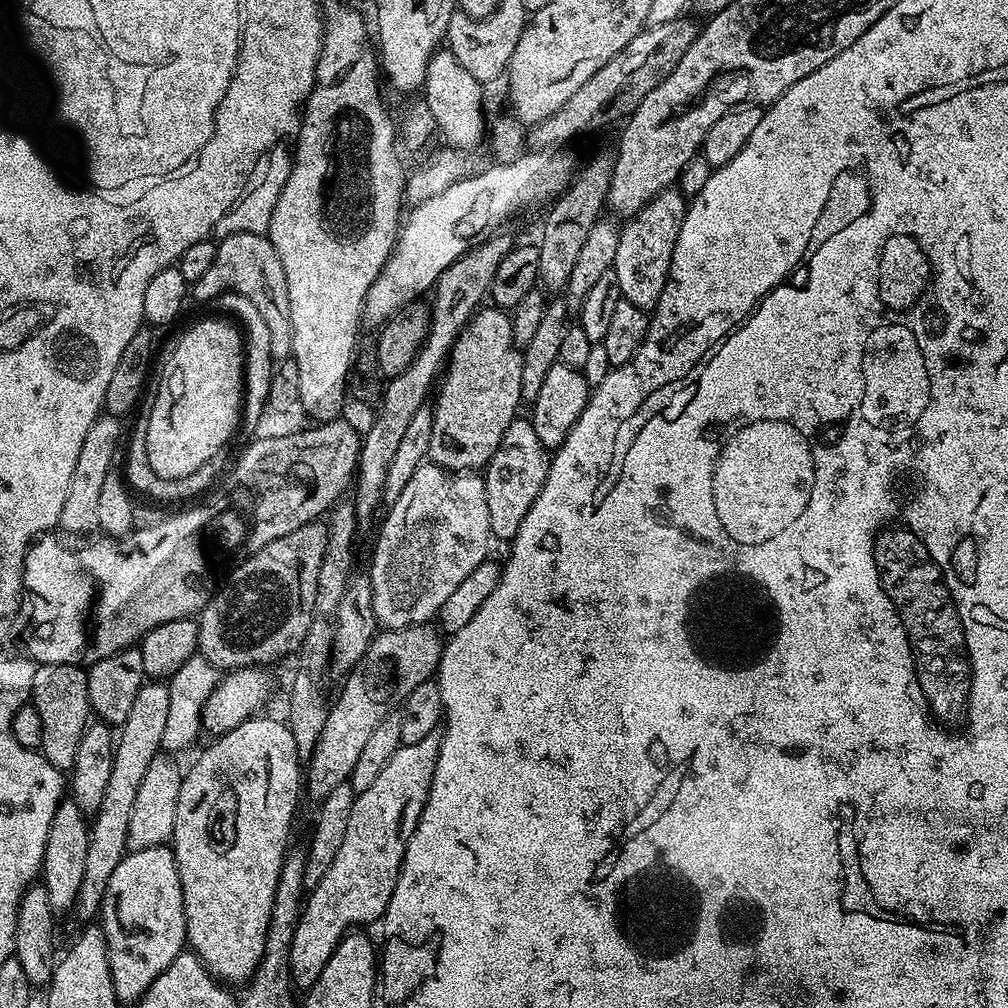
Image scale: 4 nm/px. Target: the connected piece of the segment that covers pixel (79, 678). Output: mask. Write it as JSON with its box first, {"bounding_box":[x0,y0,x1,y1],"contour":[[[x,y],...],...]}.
{"bounding_box":[30,663,93,770],"contour":[[[41,663],[34,674],[30,703],[38,710],[42,721],[42,746],[39,751],[55,768],[71,770],[78,744],[93,715],[88,697],[87,671],[80,664]]]}

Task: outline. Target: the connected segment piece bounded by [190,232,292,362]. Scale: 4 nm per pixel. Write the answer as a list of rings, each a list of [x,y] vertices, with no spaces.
[[[230,232],[224,241],[216,244],[214,262],[198,282],[191,285],[190,296],[194,301],[211,302],[223,292],[237,292],[250,298],[258,306],[267,329],[270,330],[271,355],[276,362],[292,355],[292,327],[290,326],[290,298],[286,294],[286,274],[278,258],[278,250],[269,242],[267,235],[259,232]]]

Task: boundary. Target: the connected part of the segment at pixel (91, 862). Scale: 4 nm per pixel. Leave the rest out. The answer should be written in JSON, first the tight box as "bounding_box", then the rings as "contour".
{"bounding_box":[74,682,170,922],"contour":[[[146,682],[138,690],[138,698],[134,698],[134,707],[124,724],[119,725],[118,739],[114,744],[112,773],[106,785],[106,794],[102,804],[90,820],[90,835],[86,846],[86,870],[82,873],[82,888],[78,890],[78,898],[74,916],[84,922],[97,919],[100,903],[106,894],[106,882],[110,882],[110,874],[118,867],[118,862],[129,851],[128,831],[130,830],[130,813],[134,810],[134,798],[138,795],[138,786],[142,786],[142,776],[150,767],[150,762],[161,751],[166,732],[166,718],[170,714],[170,694],[164,682]]]}

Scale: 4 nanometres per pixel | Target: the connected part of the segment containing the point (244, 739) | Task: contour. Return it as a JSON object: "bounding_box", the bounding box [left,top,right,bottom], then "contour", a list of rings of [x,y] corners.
{"bounding_box":[170,714,302,985],"contour":[[[257,714],[252,719],[234,726],[234,730],[230,730],[226,735],[215,737],[211,741],[213,744],[189,768],[187,765],[182,790],[178,790],[178,814],[174,817],[174,834],[170,841],[171,850],[176,856],[178,878],[182,882],[186,934],[188,935],[187,947],[195,952],[197,958],[208,967],[208,971],[217,980],[227,982],[229,985],[240,983],[243,985],[251,980],[252,975],[256,973],[256,967],[260,965],[266,946],[266,934],[270,926],[270,914],[274,906],[278,878],[284,865],[284,857],[290,848],[288,835],[292,832],[292,819],[296,816],[296,803],[300,800],[300,792],[302,796],[302,758],[296,749],[294,734],[283,719],[271,720],[270,717],[264,715]]]}

